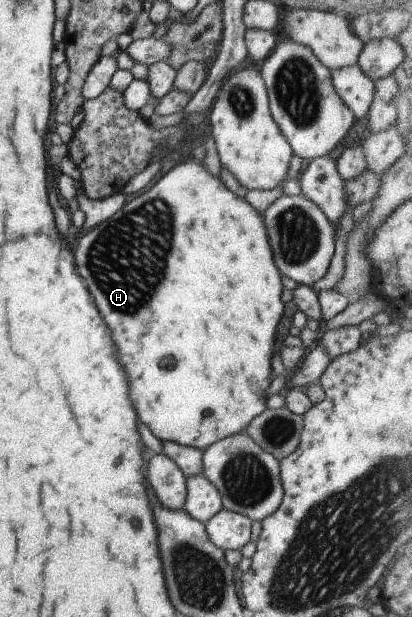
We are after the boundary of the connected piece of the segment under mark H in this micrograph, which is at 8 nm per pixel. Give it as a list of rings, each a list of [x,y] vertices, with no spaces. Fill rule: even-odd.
[[[188,159],[177,163],[169,171],[159,177],[159,180],[149,188],[149,191],[137,195],[128,203],[125,203],[119,211],[115,211],[111,217],[92,227],[75,245],[75,267],[81,279],[85,281],[95,307],[99,309],[99,315],[103,317],[105,325],[109,327],[113,341],[117,343],[121,351],[121,361],[125,363],[125,371],[129,371],[129,389],[133,407],[145,423],[145,427],[151,431],[153,437],[161,441],[173,441],[185,447],[205,450],[229,435],[237,435],[245,431],[249,421],[257,417],[265,408],[265,389],[271,381],[271,358],[273,357],[273,345],[275,345],[275,329],[279,325],[279,319],[283,315],[283,301],[281,301],[281,276],[277,269],[273,269],[271,263],[271,249],[265,239],[265,225],[263,215],[255,211],[243,197],[239,197],[229,191],[219,177],[209,175],[200,162]]]

